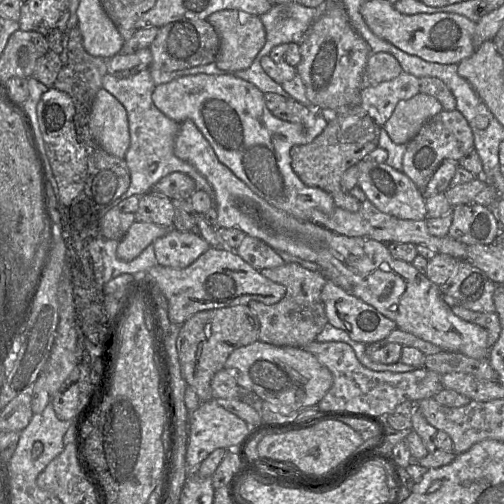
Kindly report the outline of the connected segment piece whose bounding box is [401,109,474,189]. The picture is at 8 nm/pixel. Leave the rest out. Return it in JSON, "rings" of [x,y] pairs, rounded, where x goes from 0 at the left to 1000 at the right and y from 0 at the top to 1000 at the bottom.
{"rings":[[[907,216],[877,218],[849,238],[808,286],[796,339],[833,375],[847,365],[879,319],[911,319],[938,294],[940,270],[925,234]]]}

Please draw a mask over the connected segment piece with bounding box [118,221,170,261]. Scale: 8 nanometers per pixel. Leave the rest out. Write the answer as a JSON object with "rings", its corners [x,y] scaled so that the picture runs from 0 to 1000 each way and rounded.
{"rings":[[[268,440],[252,466],[236,480],[234,508],[250,518],[274,510],[308,476],[325,468],[337,452],[306,442]]]}

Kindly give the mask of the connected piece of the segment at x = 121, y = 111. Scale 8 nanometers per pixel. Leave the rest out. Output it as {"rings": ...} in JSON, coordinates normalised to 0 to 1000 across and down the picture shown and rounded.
{"rings":[[[200,175],[185,196],[175,252],[200,294],[224,310],[248,313],[258,292],[252,222],[208,175]]]}

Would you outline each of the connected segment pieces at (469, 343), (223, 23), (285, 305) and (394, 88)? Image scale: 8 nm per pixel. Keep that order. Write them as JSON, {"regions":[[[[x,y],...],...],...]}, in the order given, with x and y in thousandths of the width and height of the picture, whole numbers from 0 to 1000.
{"regions":[[[[375,236],[357,244],[345,280],[345,306],[383,327],[421,369],[433,452],[472,452],[548,498],[627,522],[633,534],[667,534],[694,556],[696,577],[690,581],[780,635],[792,653],[855,679],[881,696],[944,712],[970,710],[976,687],[970,687],[966,657],[905,627],[879,595],[871,567],[833,542],[817,522],[780,512],[766,484],[673,466],[540,409],[435,319],[417,284]]],[[[448,18],[421,26],[411,40],[437,71],[437,101],[427,121],[431,133],[444,141],[494,135],[528,81],[516,34]]],[[[565,522],[558,530],[516,536],[516,542],[562,565],[567,581],[554,599],[540,605],[514,597],[496,597],[490,603],[516,639],[514,675],[548,687],[583,688],[601,688],[623,677],[651,641],[637,593],[637,577],[649,554],[637,536],[617,538],[587,522]]],[[[798,143],[780,159],[746,171],[722,171],[712,188],[712,206],[732,222],[748,246],[760,254],[788,206],[831,185],[831,157]]]]}

